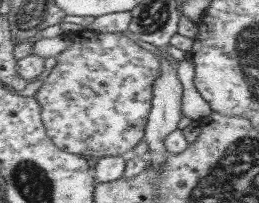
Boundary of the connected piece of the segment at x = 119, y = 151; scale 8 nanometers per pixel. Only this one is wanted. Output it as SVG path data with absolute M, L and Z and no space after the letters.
M85 28L81 32L65 33L65 35L72 39L73 44L59 56L55 56L58 61L57 65L51 70L51 74L44 80L43 86L35 95L41 105L41 118L48 137L59 149L66 150L69 153L81 154L82 156L93 155L93 157L98 159L107 156L121 156L128 151L132 151L139 141L143 140L145 135L145 126L148 124L148 116L152 109L152 86L158 77L160 69L158 57L151 51L147 51L147 49L137 45L136 41L126 33L98 33Z

